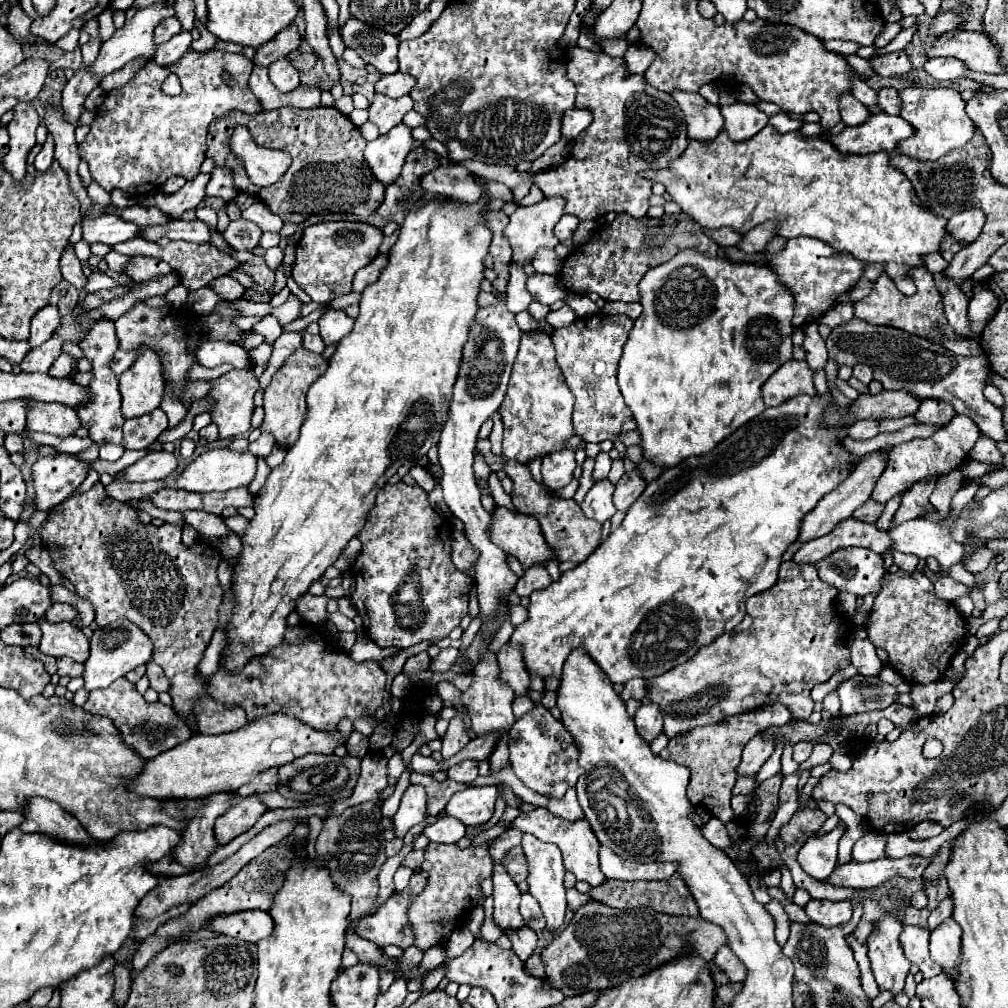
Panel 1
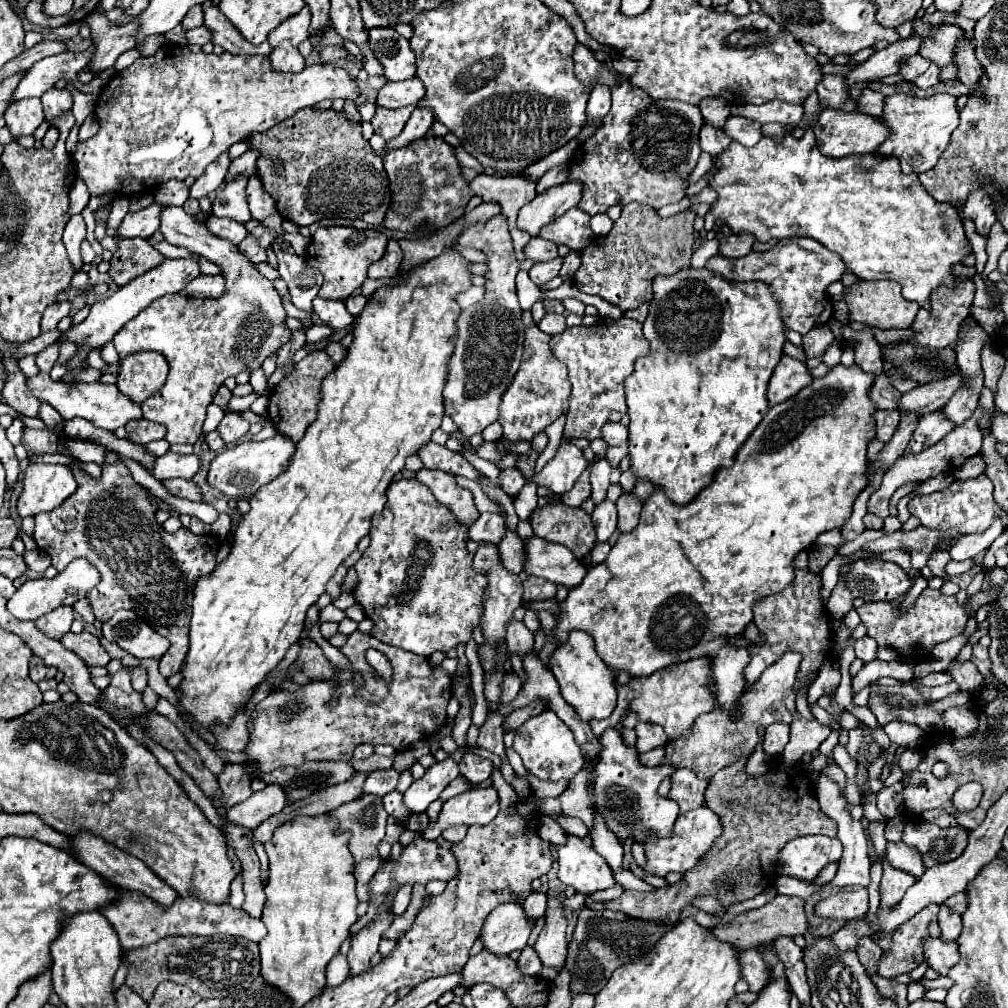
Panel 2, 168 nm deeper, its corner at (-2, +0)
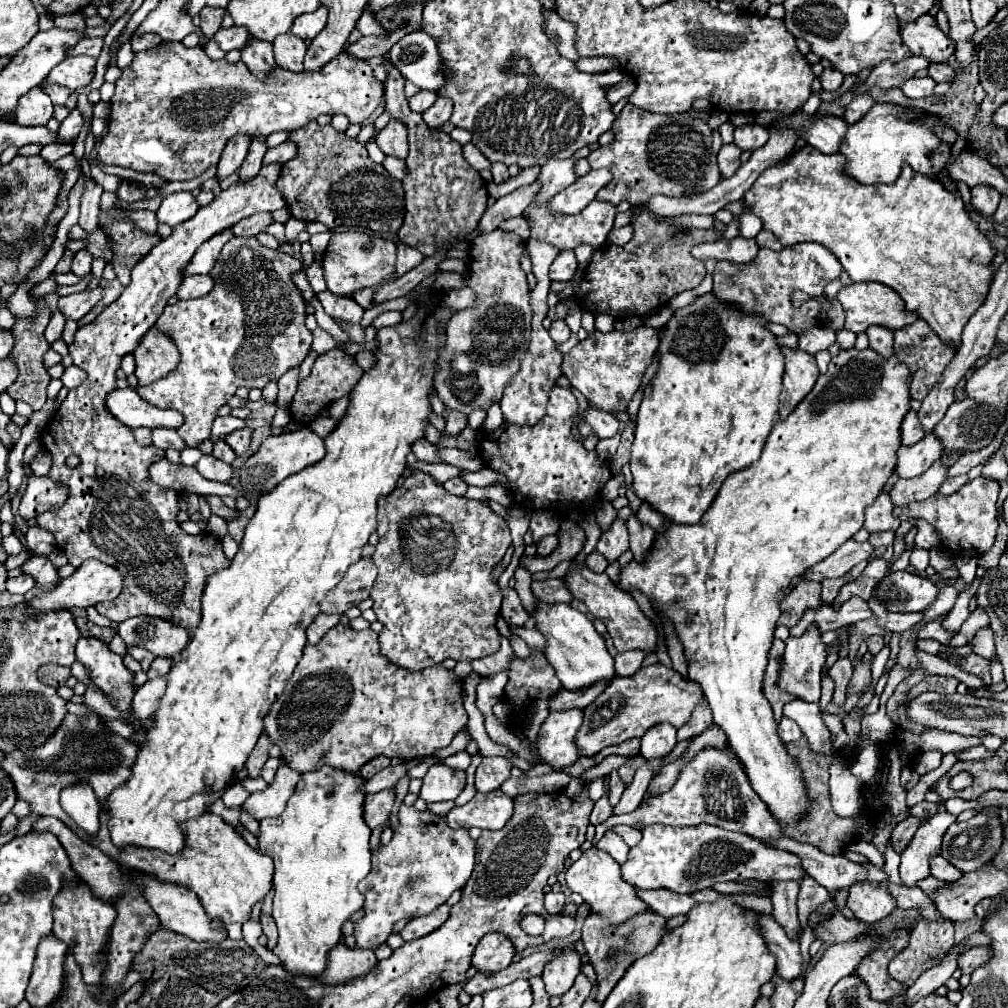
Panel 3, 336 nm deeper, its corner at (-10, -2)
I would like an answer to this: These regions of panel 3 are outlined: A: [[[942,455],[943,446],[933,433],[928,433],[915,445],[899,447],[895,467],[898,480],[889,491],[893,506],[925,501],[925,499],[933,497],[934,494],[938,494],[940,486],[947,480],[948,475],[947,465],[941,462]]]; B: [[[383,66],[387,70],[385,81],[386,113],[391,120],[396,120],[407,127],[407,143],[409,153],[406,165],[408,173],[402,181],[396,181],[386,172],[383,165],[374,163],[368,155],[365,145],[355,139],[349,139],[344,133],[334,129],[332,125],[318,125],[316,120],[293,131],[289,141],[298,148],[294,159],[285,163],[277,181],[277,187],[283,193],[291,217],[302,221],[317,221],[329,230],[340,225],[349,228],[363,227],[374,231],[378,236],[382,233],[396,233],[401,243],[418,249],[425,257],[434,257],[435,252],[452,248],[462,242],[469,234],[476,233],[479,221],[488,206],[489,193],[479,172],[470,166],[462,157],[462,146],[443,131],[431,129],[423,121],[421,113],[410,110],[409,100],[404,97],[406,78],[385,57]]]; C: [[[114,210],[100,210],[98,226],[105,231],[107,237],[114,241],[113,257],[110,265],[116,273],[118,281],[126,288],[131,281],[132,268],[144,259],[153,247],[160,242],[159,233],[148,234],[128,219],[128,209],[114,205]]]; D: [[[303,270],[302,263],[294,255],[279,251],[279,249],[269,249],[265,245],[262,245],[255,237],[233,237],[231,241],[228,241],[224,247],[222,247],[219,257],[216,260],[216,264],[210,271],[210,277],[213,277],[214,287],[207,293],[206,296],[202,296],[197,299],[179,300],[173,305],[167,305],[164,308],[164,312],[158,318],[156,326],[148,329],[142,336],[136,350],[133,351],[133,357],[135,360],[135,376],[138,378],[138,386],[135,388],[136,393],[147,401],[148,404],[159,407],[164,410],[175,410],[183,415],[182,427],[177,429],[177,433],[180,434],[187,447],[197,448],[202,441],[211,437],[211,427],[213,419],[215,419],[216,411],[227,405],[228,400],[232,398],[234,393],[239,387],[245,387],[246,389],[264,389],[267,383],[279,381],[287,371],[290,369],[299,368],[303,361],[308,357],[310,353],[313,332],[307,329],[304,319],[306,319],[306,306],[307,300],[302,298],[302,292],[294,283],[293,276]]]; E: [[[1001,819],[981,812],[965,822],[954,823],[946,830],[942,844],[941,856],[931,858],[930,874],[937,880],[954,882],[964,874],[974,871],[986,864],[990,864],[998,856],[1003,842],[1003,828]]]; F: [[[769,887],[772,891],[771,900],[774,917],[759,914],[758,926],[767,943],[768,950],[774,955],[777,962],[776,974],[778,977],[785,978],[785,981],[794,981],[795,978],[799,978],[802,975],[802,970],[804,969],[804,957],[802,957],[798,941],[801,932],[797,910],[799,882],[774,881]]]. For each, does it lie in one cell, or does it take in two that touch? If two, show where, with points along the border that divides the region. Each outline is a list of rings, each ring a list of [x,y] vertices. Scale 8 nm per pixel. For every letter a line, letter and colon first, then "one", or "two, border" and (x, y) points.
A: two, border (940, 459), (938, 458), (918, 476), (898, 478)
B: two, border (401, 181), (405, 212), (397, 233)
C: one
D: two, border (154, 326), (164, 331), (173, 341), (179, 359), (177, 365), (160, 379), (138, 386)
E: two, border (941, 856), (953, 864), (964, 873)
F: two, border (773, 917), (789, 935), (797, 939)

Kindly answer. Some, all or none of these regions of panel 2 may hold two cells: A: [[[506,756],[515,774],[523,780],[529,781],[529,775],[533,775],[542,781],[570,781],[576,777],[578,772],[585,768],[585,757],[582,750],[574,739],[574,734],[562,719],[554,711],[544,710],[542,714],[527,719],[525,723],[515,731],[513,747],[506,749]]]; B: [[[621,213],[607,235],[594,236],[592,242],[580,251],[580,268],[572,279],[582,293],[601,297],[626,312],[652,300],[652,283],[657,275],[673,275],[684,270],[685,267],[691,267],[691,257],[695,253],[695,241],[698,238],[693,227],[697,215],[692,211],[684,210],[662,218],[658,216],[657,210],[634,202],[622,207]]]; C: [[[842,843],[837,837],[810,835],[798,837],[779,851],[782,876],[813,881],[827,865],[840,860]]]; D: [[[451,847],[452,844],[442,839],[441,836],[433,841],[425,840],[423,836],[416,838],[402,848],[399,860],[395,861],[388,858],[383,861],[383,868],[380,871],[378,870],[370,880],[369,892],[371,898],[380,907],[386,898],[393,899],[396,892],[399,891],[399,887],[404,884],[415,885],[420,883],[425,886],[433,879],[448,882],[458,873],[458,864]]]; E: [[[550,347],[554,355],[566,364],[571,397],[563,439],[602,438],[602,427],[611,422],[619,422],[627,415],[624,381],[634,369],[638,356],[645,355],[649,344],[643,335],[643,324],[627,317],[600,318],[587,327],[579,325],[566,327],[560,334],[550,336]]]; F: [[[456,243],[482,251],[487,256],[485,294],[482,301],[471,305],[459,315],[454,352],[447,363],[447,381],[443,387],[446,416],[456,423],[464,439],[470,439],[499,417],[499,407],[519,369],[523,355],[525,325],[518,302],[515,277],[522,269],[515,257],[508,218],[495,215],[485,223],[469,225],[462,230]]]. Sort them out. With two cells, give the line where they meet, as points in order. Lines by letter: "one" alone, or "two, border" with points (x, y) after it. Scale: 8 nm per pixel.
A: two, border (511, 747), (521, 758), (523, 766), (529, 774)
B: one
C: one
D: one
E: one
F: one

